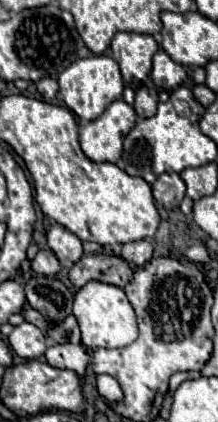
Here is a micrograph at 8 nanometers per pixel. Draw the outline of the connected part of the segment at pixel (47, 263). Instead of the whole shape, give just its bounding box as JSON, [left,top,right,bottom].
[32,249,62,275]

